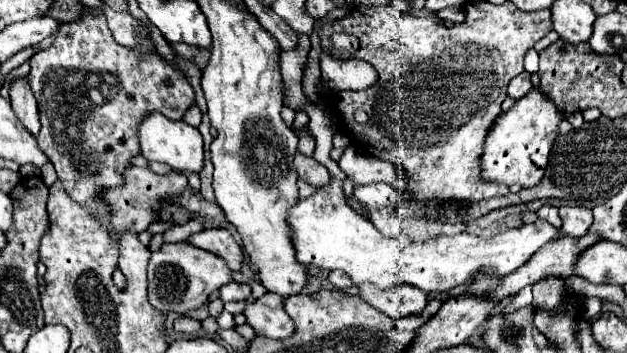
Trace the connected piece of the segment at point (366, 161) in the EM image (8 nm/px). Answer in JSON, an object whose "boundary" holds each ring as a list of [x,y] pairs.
{"boundary":[[[348,147],[340,157],[338,165],[346,173],[346,177],[354,181],[354,185],[366,185],[380,179],[396,187],[400,193],[408,189],[408,177],[404,177],[404,169],[400,165],[392,165],[392,161],[360,153],[356,147]]]}

